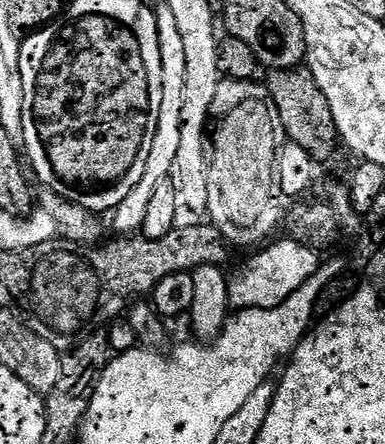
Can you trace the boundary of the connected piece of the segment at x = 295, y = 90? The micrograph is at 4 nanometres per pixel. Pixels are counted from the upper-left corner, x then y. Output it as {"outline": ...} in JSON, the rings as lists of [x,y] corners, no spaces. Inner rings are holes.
{"outline":[[[307,67],[296,69],[275,69],[268,74],[269,94],[277,108],[277,119],[292,144],[303,147],[313,160],[324,163],[333,152],[339,149],[339,138],[335,127],[335,115],[331,115],[331,103],[327,103],[327,95],[315,83],[315,75]]]}

